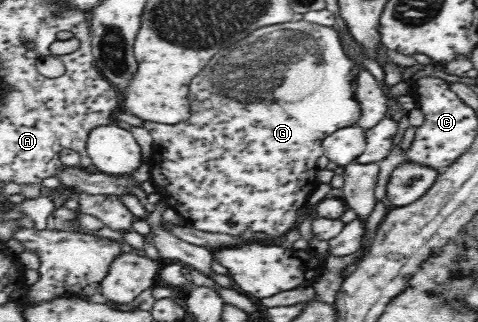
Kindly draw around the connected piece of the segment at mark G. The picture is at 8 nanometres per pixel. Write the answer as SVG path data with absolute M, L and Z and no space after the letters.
M304 19L299 21L293 21L283 24L275 24L274 26L262 27L258 30L254 30L252 34L249 34L246 38L239 40L236 44L233 45L234 48L230 48L228 52L218 52L214 58L211 58L208 64L192 79L189 86L188 98L190 101L190 116L185 121L179 122L178 124L162 124L154 121L146 121L144 127L146 127L153 139L153 152L151 161L149 161L150 166L150 176L152 181L156 186L156 190L159 196L166 202L169 208L176 210L180 214L181 218L186 224L190 227L199 230L200 232L209 232L210 234L229 234L230 236L239 236L239 235L250 235L252 233L260 233L263 236L280 236L281 234L286 234L291 229L294 229L302 221L302 218L297 213L298 210L304 207L306 199L319 185L318 177L316 177L316 172L319 171L318 158L325 154L324 149L322 148L323 141L331 136L336 130L344 128L347 126L354 126L357 124L358 120L361 117L361 108L356 100L356 60L352 60L352 56L348 56L348 46L346 46L344 40L340 40L340 31L336 27L326 27L321 26L316 23L308 22Z

